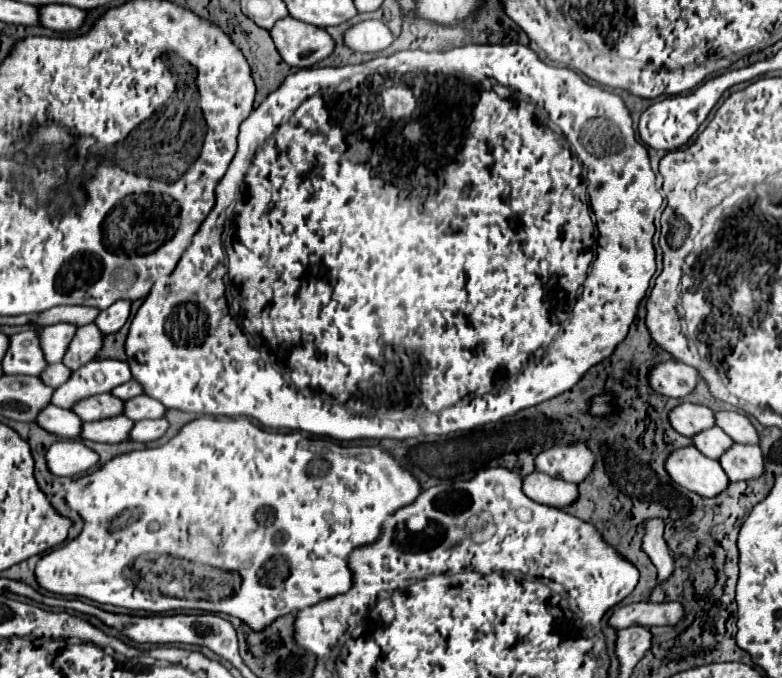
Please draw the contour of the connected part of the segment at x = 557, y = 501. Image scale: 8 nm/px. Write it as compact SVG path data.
M534 470L524 476L524 494L538 504L566 506L578 498L578 486Z

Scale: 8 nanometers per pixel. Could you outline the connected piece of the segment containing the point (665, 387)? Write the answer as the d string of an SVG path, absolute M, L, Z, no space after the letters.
M668 360L654 364L648 372L648 380L652 384L652 390L670 398L680 398L696 388L698 372L684 362Z

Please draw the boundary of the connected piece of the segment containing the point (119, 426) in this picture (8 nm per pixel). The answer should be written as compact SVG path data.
M118 414L116 418L84 422L84 430L80 432L80 438L92 440L92 442L116 444L116 442L128 440L128 434L130 434L132 426L134 426L132 420L124 418L124 414Z

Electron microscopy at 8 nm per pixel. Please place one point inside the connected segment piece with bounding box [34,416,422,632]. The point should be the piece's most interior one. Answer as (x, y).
(303, 504)

